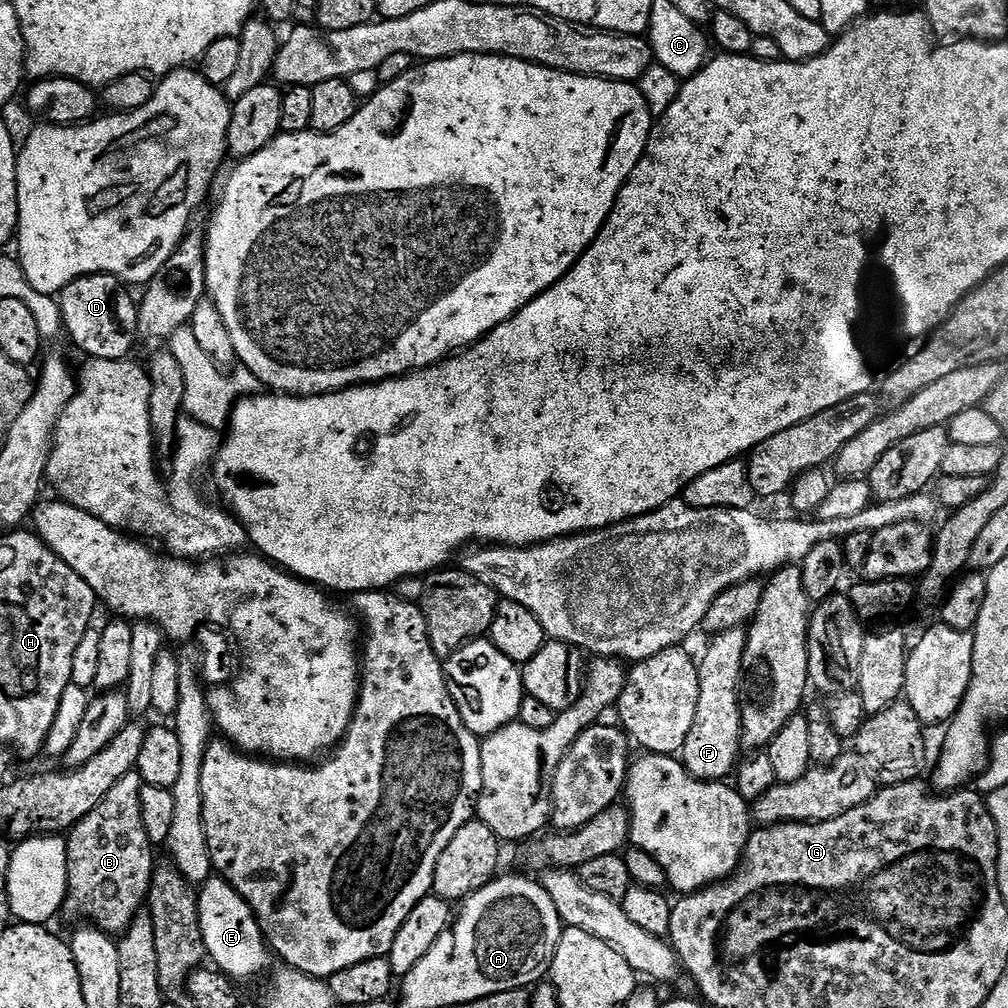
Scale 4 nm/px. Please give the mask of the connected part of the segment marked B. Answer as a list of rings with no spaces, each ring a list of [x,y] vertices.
[[[133,771],[118,778],[114,790],[70,829],[68,846],[67,911],[85,916],[89,925],[109,934],[122,934],[135,916],[145,907],[148,890],[152,887],[152,852],[154,845],[146,838],[142,826],[140,791],[144,781]]]

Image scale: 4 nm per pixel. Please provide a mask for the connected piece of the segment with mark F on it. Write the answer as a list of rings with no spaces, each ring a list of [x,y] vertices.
[[[744,628],[726,630],[721,636],[711,637],[712,645],[705,650],[704,657],[699,657],[698,706],[682,751],[684,768],[696,780],[727,781],[741,759],[740,671],[747,642],[748,634]]]

